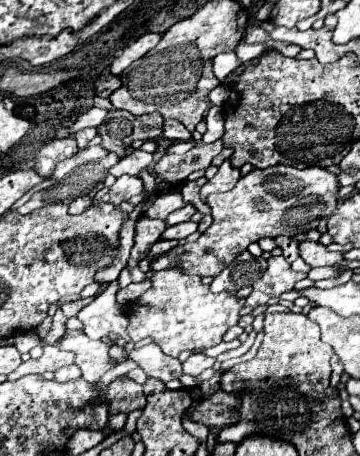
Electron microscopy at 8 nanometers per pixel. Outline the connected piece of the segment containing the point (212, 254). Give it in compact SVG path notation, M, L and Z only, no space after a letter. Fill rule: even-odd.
M275 165L269 169L253 169L243 175L237 185L227 193L215 193L207 197L207 205L213 209L213 225L201 233L195 243L179 243L169 253L157 257L151 269L167 269L177 261L183 271L199 277L219 275L233 259L243 253L249 243L263 237L293 237L295 233L305 233L317 227L317 219L327 219L339 201L339 183L333 173L321 167L287 167Z

